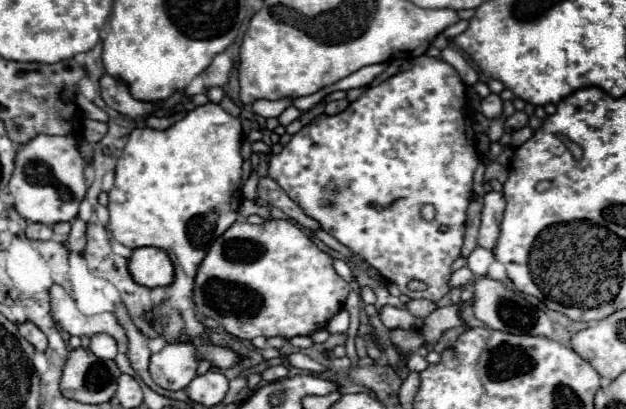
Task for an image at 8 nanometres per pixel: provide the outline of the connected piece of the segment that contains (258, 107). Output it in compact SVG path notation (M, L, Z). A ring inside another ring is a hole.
M283 98L281 100L257 100L253 103L252 109L255 114L268 118L278 118L280 114L292 104L291 98Z

